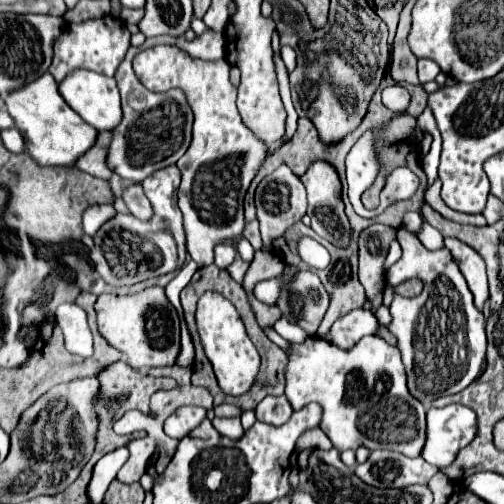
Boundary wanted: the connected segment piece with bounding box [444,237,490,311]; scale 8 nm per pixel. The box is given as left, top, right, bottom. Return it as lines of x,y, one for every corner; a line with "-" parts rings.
444,239
444,245
450,249
450,253
454,255
456,263
460,265
460,271
464,273
468,287
474,295
474,303
476,309
482,311
484,303
488,301
490,293
488,293
488,275
486,275
486,263
484,259
466,243
462,243
460,239

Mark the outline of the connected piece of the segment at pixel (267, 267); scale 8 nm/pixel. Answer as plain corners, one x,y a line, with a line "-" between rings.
256,251
254,259
244,275
244,281
264,281
270,277
282,275
282,271
284,271
284,261
278,255

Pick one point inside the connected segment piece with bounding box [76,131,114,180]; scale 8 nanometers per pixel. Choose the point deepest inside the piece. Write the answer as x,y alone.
95,163

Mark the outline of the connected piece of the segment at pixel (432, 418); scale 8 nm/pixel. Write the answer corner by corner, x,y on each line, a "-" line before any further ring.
446,405
442,409
430,407
428,409
428,443
424,445
424,459
438,469
448,467
454,463
458,451
466,447
476,435
476,413
464,405

